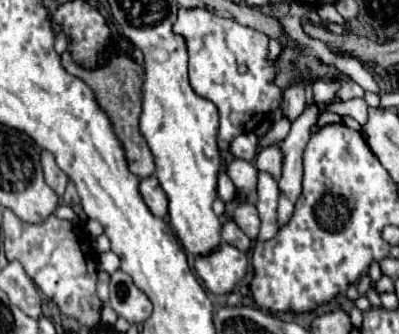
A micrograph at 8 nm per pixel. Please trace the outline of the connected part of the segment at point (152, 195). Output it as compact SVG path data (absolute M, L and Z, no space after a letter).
M150 175L150 177L140 181L140 195L142 195L144 203L148 205L148 209L156 217L166 217L166 213L168 213L168 199L166 199L164 191L160 189L158 179L154 175Z

